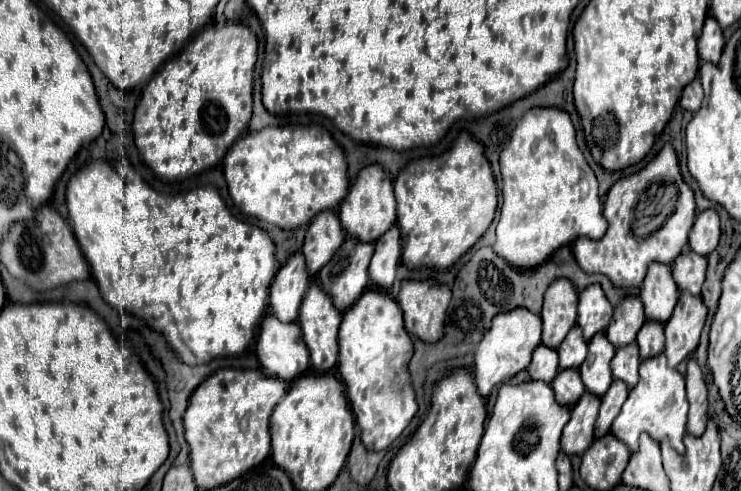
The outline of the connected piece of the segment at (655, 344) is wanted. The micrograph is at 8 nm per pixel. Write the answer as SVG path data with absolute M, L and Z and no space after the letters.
M646 321L646 325L642 325L642 329L636 337L642 359L650 359L650 357L656 357L662 353L662 349L664 349L662 329L664 329L664 325L658 321Z

